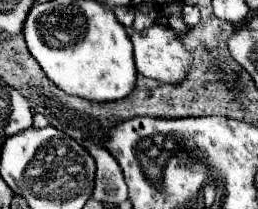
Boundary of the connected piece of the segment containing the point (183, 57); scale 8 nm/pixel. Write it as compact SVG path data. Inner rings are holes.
M153 24L131 36L137 70L153 80L177 84L185 80L193 54L187 48L167 48L167 26Z

